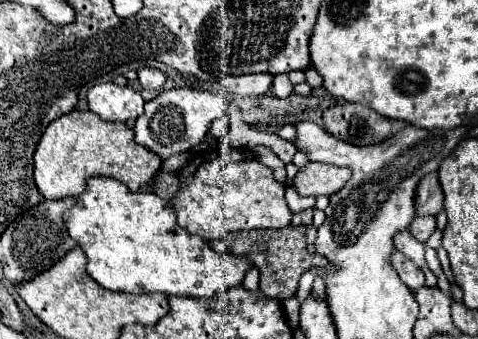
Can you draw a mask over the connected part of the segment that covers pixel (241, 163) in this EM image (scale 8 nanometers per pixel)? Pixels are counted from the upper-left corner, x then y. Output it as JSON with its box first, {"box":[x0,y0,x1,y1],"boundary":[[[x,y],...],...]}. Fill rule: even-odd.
{"box":[173,143,293,241],"boundary":[[[227,143],[207,149],[181,169],[179,181],[181,189],[173,203],[177,223],[205,241],[221,239],[241,229],[281,229],[293,217],[283,197],[285,185],[277,183],[271,169],[259,163],[249,149],[233,149]]]}

